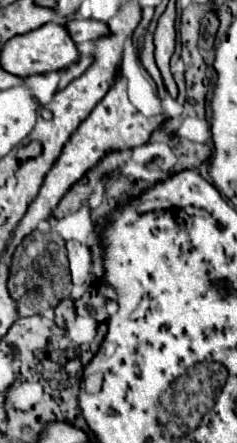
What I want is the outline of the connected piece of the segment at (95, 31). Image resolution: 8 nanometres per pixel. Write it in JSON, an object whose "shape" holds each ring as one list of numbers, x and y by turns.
{"shape":[[69,20,65,22,65,28,73,42,85,42,85,40,97,40,103,34,109,34,107,24,95,22,95,20]]}

